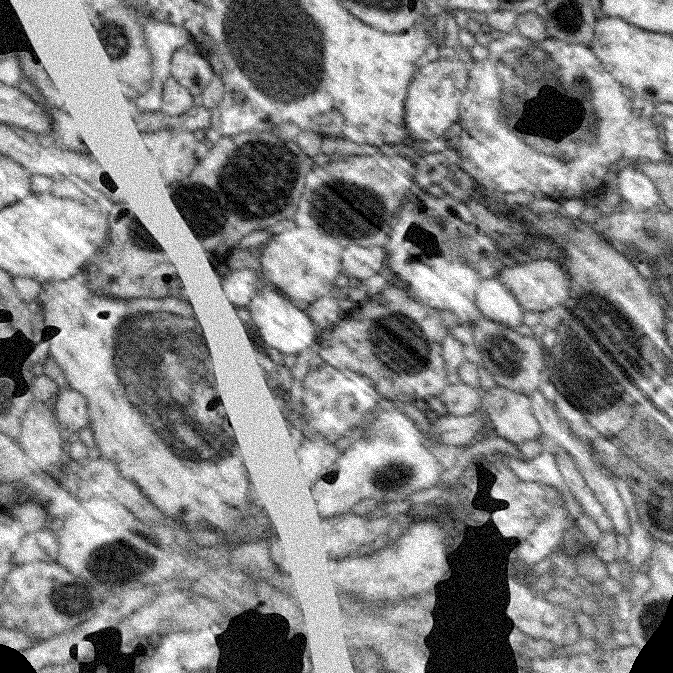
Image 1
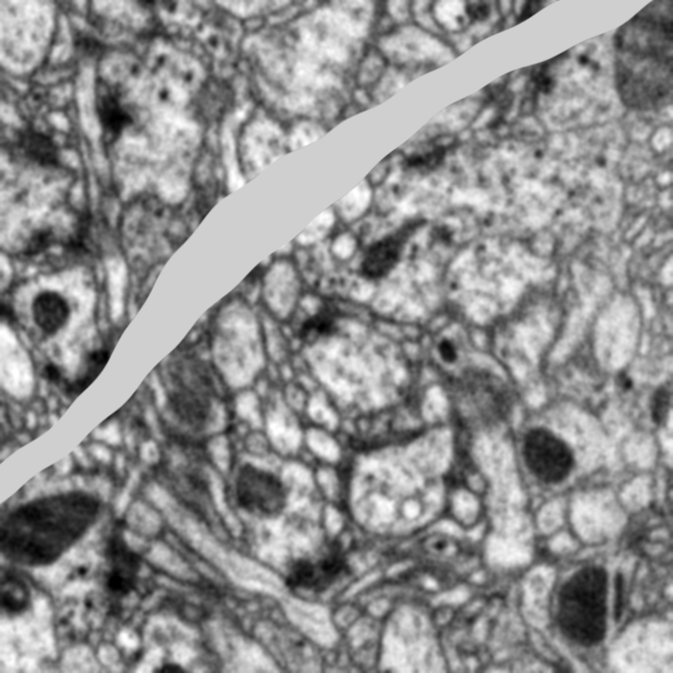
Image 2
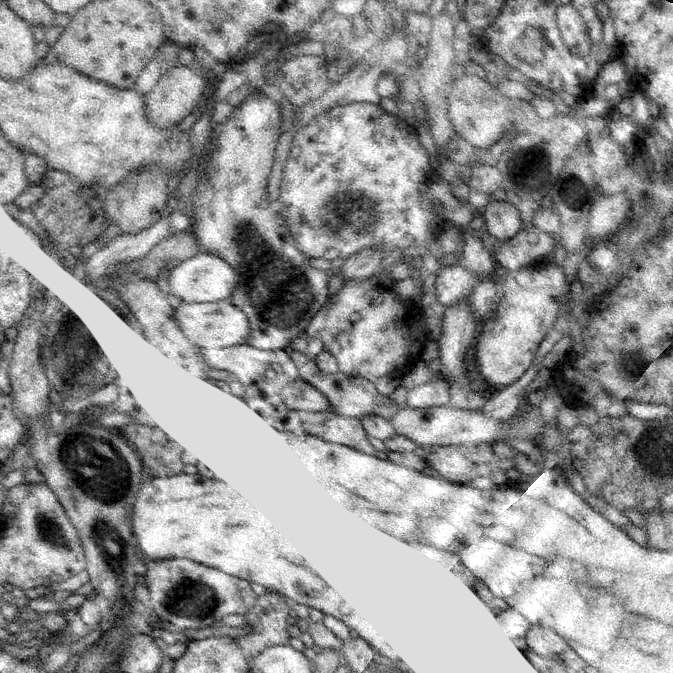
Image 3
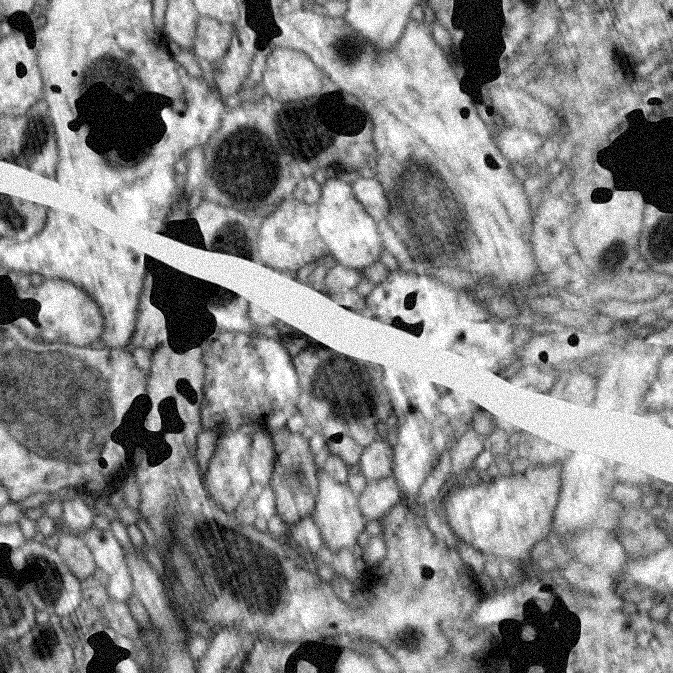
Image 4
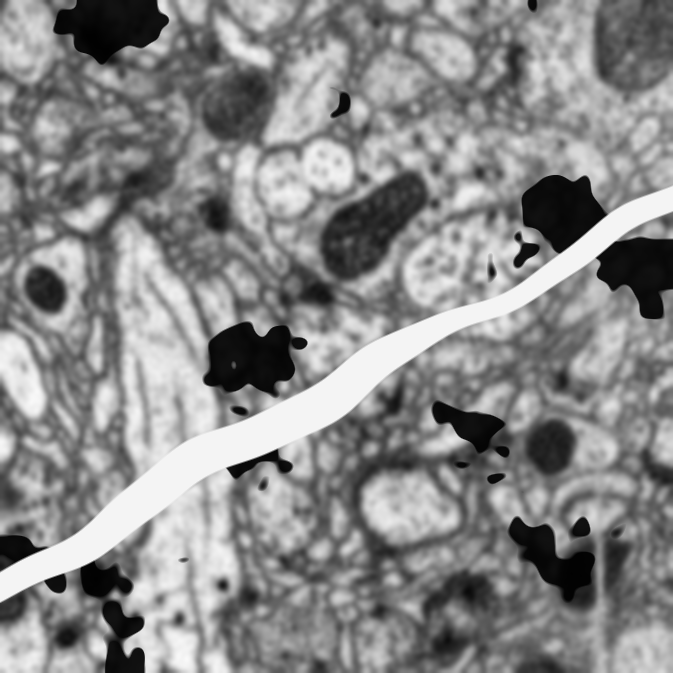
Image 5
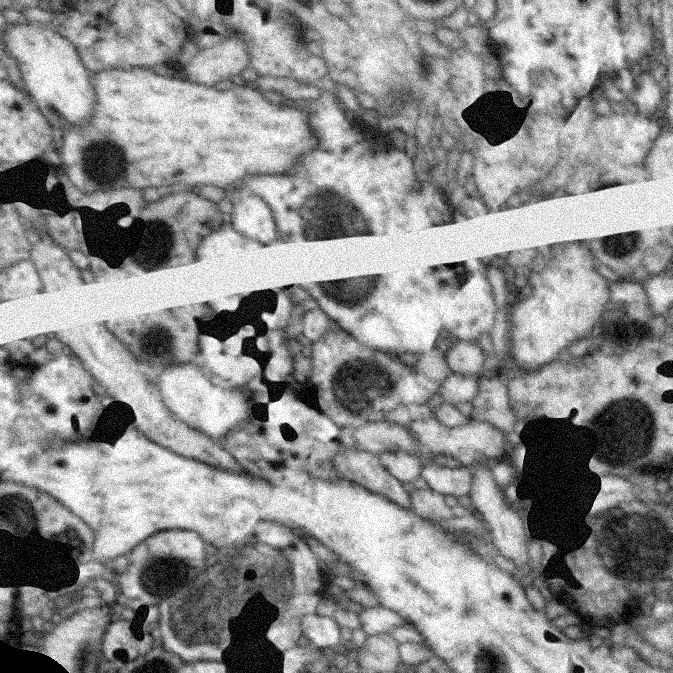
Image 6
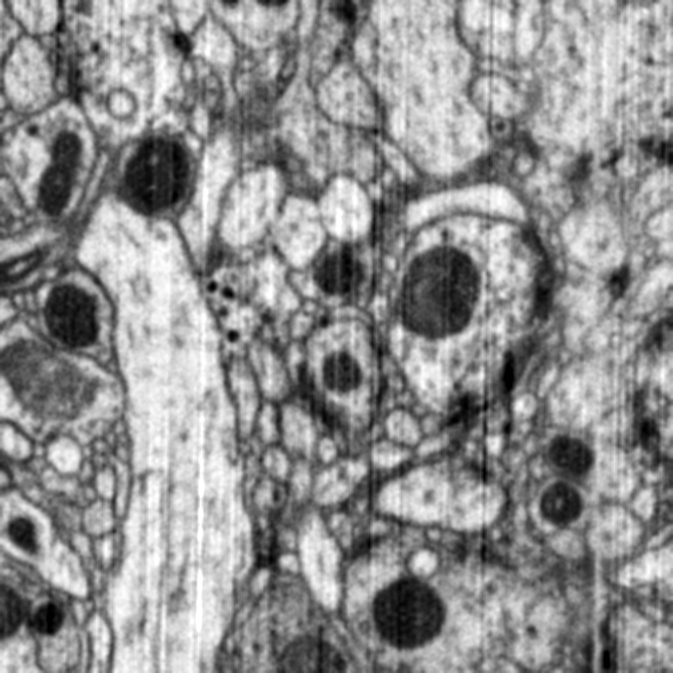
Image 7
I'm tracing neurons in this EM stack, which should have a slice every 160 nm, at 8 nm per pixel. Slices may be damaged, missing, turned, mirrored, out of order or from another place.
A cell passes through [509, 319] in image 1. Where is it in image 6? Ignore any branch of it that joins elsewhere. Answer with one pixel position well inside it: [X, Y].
[404, 466]

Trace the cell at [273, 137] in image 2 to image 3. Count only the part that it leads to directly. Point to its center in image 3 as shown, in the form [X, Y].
[217, 325]

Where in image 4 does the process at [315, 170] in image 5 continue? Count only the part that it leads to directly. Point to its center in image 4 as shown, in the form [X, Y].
[351, 234]

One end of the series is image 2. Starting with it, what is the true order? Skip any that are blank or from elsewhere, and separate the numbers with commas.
2, 5, 3, 7, 6, 4, 1

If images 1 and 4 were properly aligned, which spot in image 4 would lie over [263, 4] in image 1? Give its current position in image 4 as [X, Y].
[87, 76]

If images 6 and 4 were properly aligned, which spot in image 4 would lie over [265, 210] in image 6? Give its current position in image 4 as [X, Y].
[402, 201]

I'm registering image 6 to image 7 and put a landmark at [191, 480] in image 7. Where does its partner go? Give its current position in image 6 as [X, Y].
[396, 543]

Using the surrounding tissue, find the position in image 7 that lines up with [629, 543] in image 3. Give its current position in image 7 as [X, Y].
[223, 672]

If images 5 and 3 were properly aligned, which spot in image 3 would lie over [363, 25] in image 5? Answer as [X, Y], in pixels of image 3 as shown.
[90, 182]

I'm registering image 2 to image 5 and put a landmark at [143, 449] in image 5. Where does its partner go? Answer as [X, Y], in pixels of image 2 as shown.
[165, 481]

